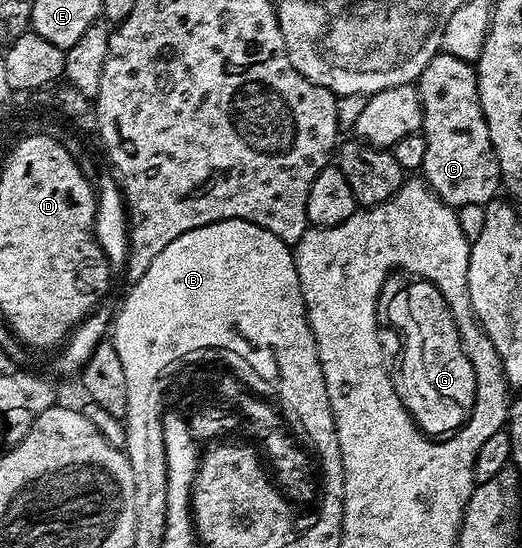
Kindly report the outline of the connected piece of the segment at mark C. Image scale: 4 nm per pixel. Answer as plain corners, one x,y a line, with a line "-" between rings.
438,52
429,61
427,68
423,68
415,85
421,97
420,133
424,134
427,140
427,153
423,155
420,173
429,189
437,195
439,200
443,200
454,208
467,204
484,206
485,203
498,197
501,186
501,169
493,151
487,120
483,116
476,69
470,63
459,60
459,56

